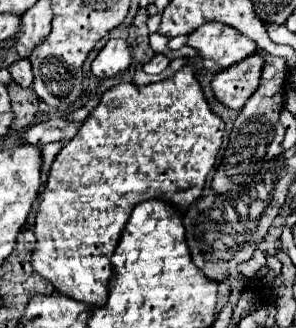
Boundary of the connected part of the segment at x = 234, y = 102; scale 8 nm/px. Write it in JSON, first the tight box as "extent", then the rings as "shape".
{"extent":[212,54,262,110],"shape":[[[252,54],[244,62],[238,62],[236,66],[230,66],[228,70],[216,74],[212,80],[212,92],[216,100],[226,108],[240,110],[258,88],[260,70],[262,58],[258,54]]]}

